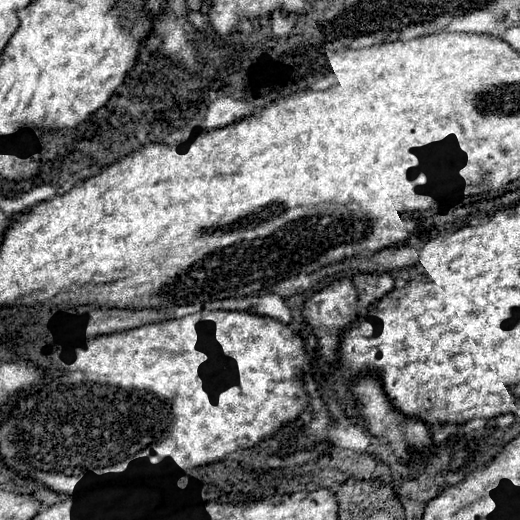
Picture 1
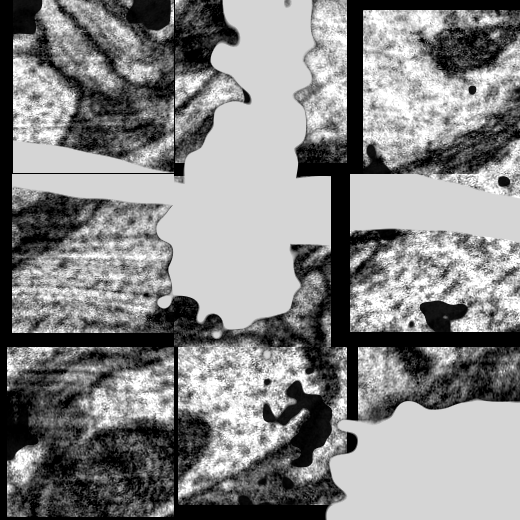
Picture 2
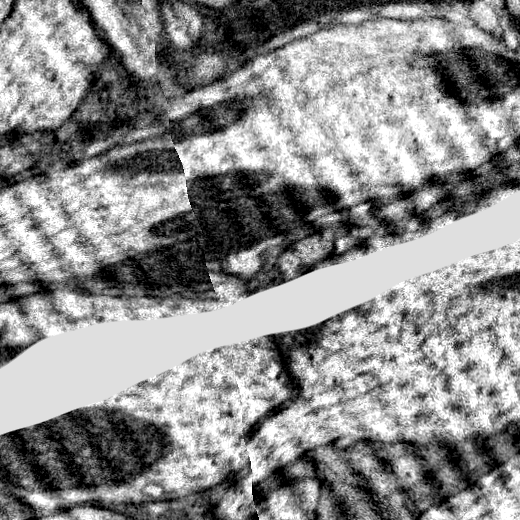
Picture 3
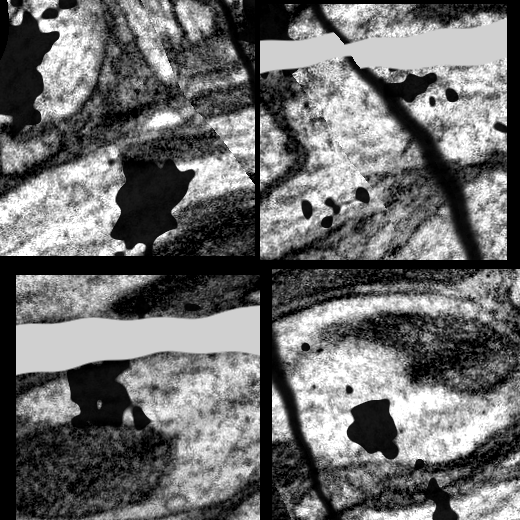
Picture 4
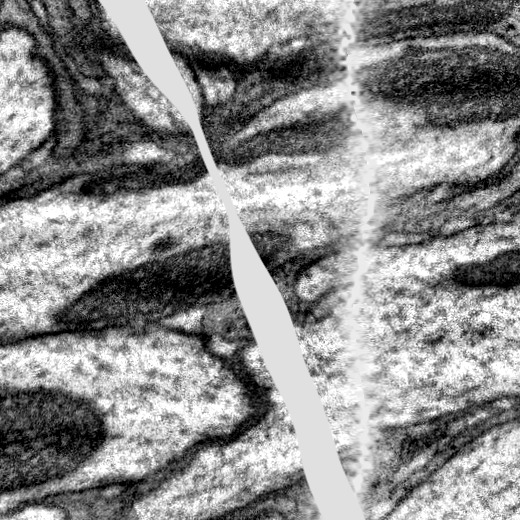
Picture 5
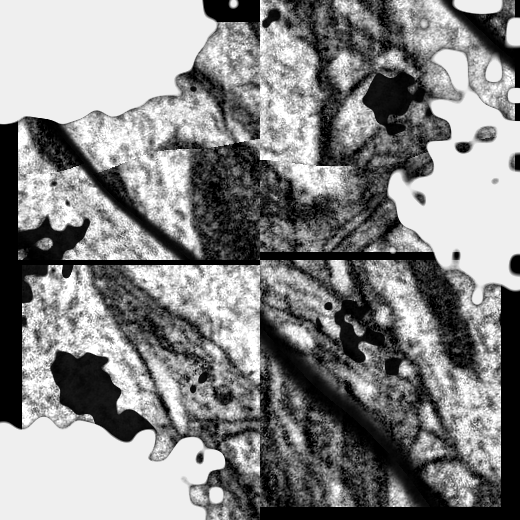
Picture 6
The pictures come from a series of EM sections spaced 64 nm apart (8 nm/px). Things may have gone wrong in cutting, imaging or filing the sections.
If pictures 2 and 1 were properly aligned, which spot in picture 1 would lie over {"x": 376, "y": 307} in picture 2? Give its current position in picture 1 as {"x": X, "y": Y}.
{"x": 366, "y": 349}

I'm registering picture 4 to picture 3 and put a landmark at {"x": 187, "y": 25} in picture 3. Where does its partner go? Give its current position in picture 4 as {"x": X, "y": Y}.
{"x": 192, "y": 9}

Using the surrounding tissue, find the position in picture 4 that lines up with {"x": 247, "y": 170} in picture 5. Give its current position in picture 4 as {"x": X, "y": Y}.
{"x": 244, "y": 114}

